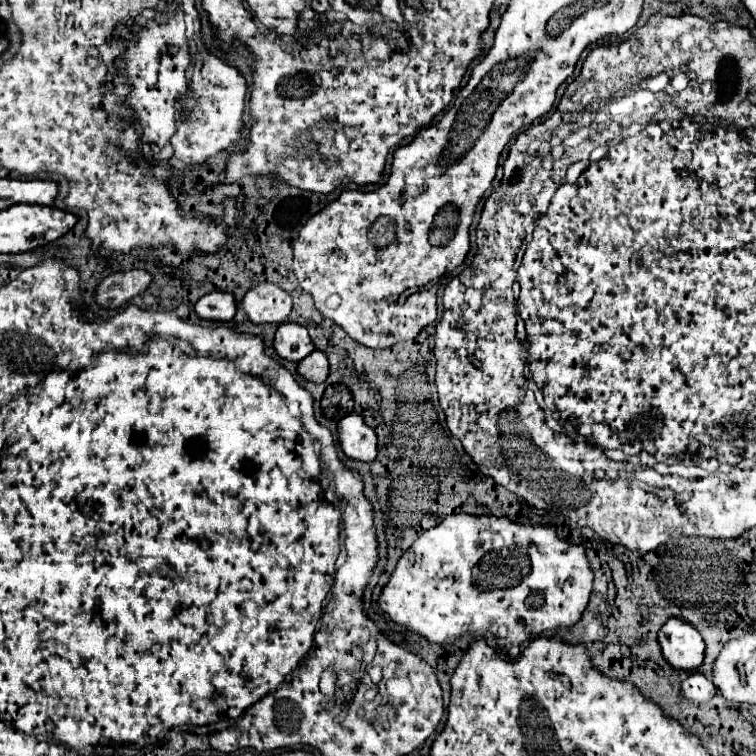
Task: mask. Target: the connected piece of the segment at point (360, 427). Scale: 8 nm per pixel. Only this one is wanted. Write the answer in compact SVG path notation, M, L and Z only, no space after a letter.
M347 414L337 424L339 444L347 458L373 462L375 460L375 430L369 428L359 414Z

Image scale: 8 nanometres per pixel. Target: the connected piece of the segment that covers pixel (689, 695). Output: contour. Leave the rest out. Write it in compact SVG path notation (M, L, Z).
M693 672L683 684L681 684L681 696L693 702L707 702L715 696L717 688L711 680L707 680L701 672Z

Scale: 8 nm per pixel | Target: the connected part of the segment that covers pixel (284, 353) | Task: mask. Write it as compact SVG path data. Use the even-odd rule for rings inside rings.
M285 322L277 328L273 346L281 358L291 360L291 362L299 362L315 350L307 334L307 328L301 324L293 324L293 322Z

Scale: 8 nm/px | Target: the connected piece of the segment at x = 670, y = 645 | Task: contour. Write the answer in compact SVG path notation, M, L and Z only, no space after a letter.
M671 618L659 630L659 644L663 658L677 670L693 672L703 664L705 642L701 634L687 622Z

